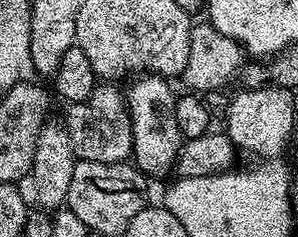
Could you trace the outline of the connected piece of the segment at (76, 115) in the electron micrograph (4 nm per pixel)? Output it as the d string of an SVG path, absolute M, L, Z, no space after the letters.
M100 83L96 90L84 101L73 101L67 106L68 121L66 128L72 140L72 149L77 158L82 161L97 161L98 163L127 162L132 156L132 120L128 114L128 102L125 94L115 89L115 84Z

